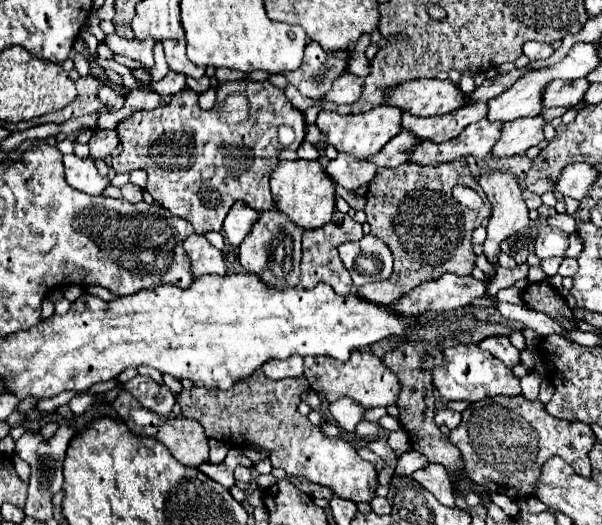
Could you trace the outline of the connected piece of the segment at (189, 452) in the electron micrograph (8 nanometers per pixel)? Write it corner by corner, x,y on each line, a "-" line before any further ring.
166,418
152,438
162,442
170,454
184,466
200,466
208,458
208,438
198,420
192,418

